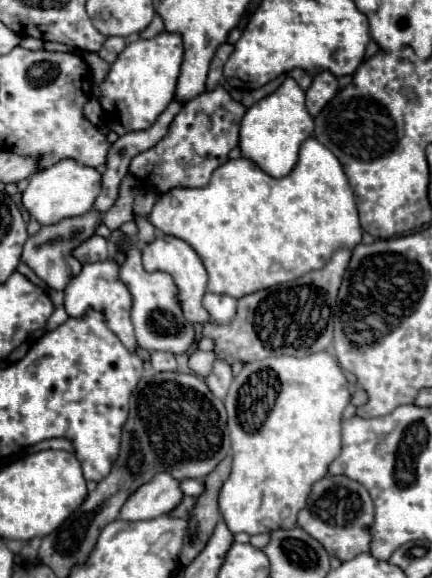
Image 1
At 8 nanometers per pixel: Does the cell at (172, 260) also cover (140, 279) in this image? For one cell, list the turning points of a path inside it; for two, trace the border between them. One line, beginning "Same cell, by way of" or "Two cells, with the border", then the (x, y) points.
Two cells, with the border (141, 245), (143, 267), (148, 272), (165, 272), (173, 277), (178, 287), (178, 298), (184, 316), (197, 326)

